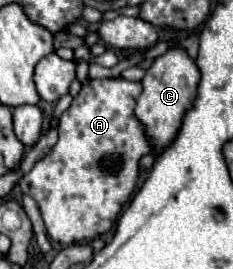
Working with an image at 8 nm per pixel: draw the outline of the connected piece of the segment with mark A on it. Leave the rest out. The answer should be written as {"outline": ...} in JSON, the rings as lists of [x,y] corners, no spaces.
{"outline":[[[124,78],[90,80],[90,84],[82,86],[80,94],[62,114],[58,126],[58,142],[52,152],[48,152],[44,160],[36,162],[34,168],[20,180],[22,192],[30,194],[38,202],[46,230],[52,240],[70,246],[88,242],[100,234],[110,232],[118,220],[118,214],[132,198],[140,176],[138,160],[152,150],[142,130],[142,124],[134,116],[136,98],[140,96],[140,92],[140,82],[130,82]]]}

